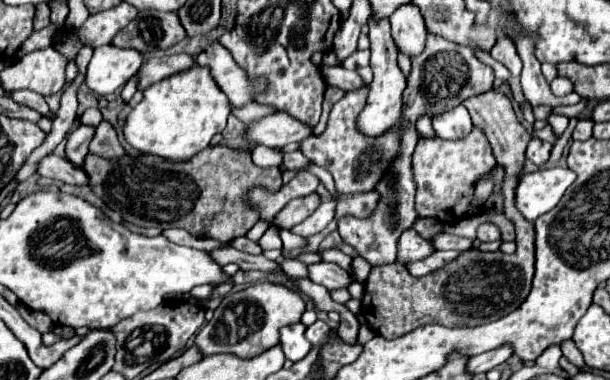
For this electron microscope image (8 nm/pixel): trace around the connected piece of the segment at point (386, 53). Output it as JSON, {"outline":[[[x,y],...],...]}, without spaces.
{"outline":[[[370,17],[368,37],[370,37],[370,51],[372,51],[370,67],[374,73],[374,81],[370,83],[370,97],[366,103],[366,111],[362,111],[358,117],[358,129],[368,135],[380,135],[386,129],[390,129],[394,123],[398,123],[402,117],[402,91],[406,87],[404,81],[406,77],[396,63],[396,45],[390,35],[390,21],[388,19],[378,21],[376,17]]]}

